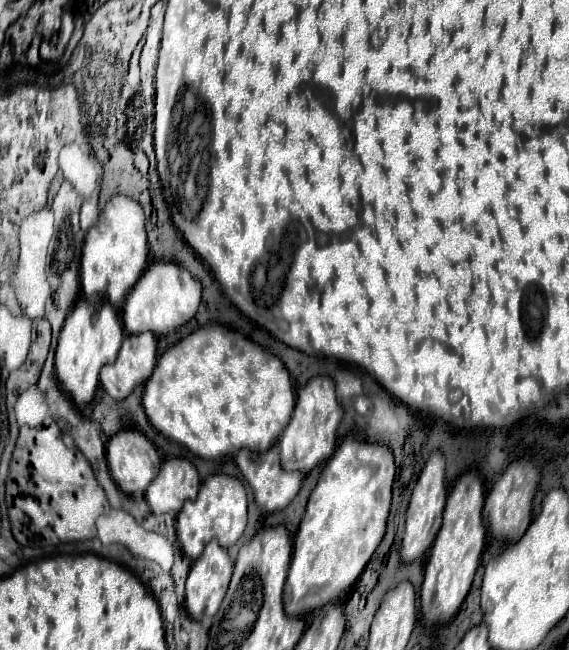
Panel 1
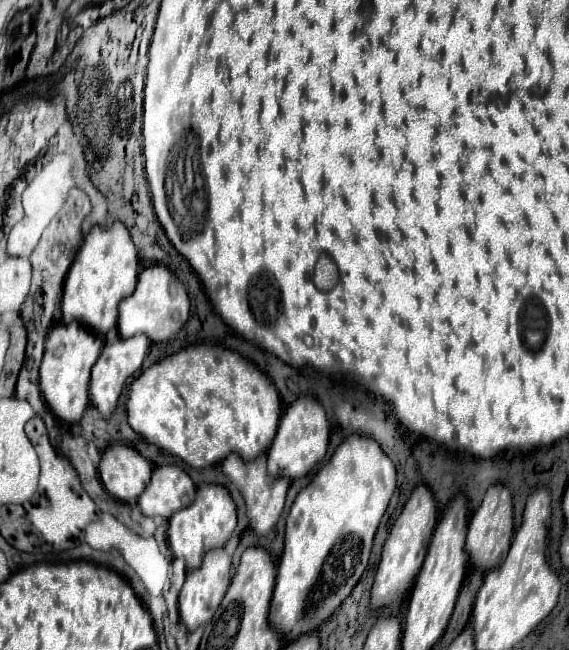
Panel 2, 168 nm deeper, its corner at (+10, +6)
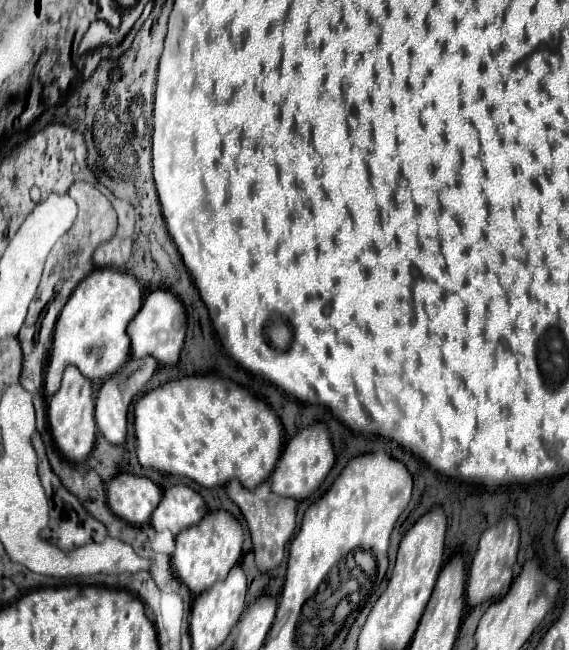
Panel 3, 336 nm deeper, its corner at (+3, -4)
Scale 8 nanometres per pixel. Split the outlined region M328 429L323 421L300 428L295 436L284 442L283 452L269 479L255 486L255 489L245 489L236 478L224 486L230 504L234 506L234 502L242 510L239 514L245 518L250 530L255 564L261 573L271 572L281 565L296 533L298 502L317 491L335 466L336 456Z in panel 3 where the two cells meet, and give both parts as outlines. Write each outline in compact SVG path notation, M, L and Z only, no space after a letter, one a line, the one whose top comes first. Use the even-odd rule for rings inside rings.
M323 421L302 427L295 436L284 442L283 452L269 477L270 487L274 494L295 498L298 501L310 497L323 484L336 461L334 448L327 424Z
M233 478L224 486L225 494L229 497L230 504L236 504L242 512L240 516L245 518L249 534L251 535L252 551L255 564L261 573L277 569L283 562L288 545L296 533L296 510L298 499L285 498L274 494L270 487L269 479L255 486L255 489L245 489L240 481Z

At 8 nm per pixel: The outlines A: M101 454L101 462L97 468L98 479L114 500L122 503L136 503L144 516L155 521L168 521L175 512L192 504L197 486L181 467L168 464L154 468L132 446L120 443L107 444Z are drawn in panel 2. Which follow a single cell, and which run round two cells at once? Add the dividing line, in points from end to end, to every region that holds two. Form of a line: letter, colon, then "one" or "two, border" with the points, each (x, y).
A: two, border (155, 468), (151, 473), (147, 486), (135, 500), (136, 502)

